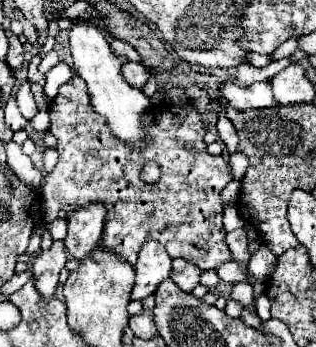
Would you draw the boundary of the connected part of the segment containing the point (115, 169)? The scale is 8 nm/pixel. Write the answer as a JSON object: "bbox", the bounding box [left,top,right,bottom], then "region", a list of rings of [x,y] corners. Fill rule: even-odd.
{"bbox":[41,75,231,271],"region":[[[73,75],[69,83],[59,87],[59,93],[49,107],[51,115],[49,131],[57,137],[59,163],[51,173],[47,173],[45,183],[41,187],[43,219],[45,223],[55,221],[57,213],[61,209],[67,209],[67,205],[83,207],[83,205],[101,203],[107,209],[103,247],[115,249],[115,255],[119,255],[123,261],[129,261],[129,265],[135,265],[143,243],[154,240],[162,244],[173,259],[183,257],[185,261],[195,263],[203,271],[215,269],[231,259],[231,251],[225,243],[227,233],[221,221],[223,205],[219,199],[221,189],[231,181],[229,173],[231,169],[223,157],[213,157],[207,153],[207,145],[203,143],[203,135],[207,133],[207,129],[193,105],[173,107],[167,103],[159,103],[153,105],[149,111],[151,113],[145,115],[145,127],[151,141],[143,149],[131,149],[111,135],[111,129],[107,129],[103,117],[95,115],[87,97],[87,87],[83,85],[83,79],[79,75]],[[147,161],[157,161],[161,167],[163,175],[157,183],[145,183],[141,179],[141,171]]]}

